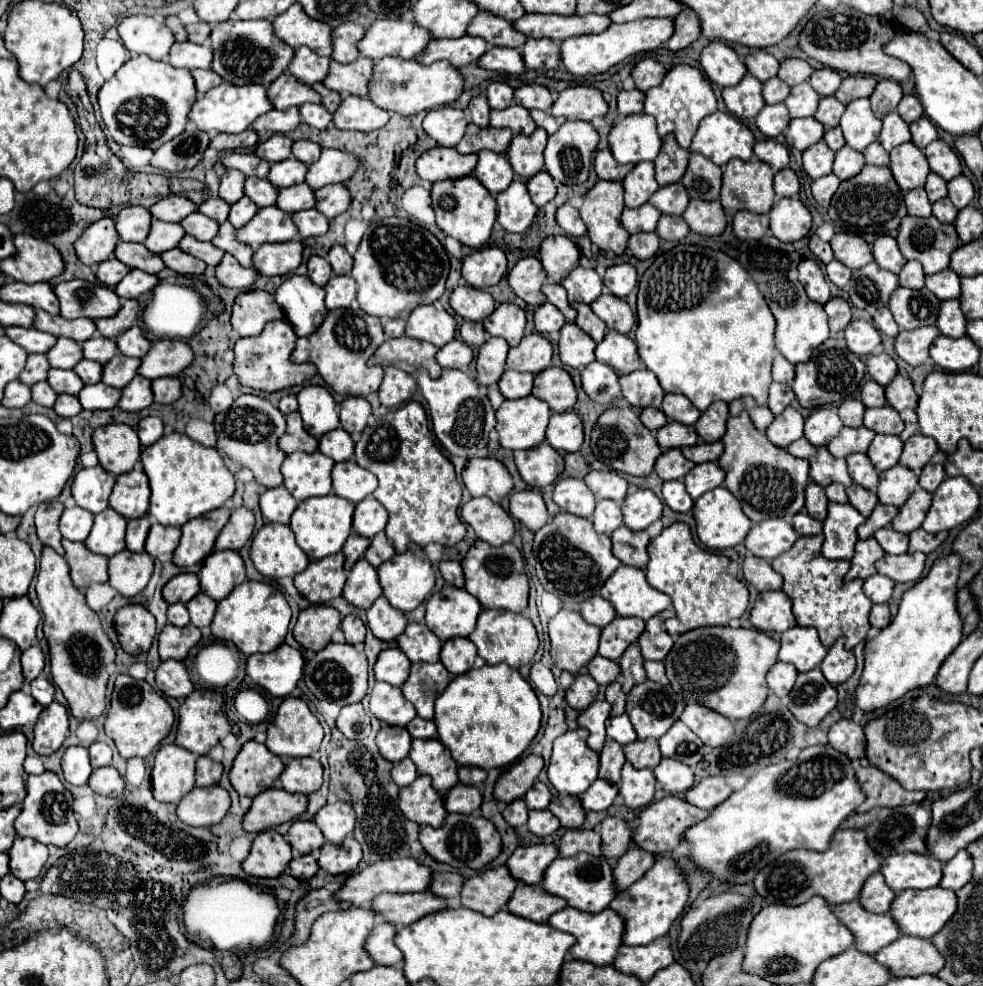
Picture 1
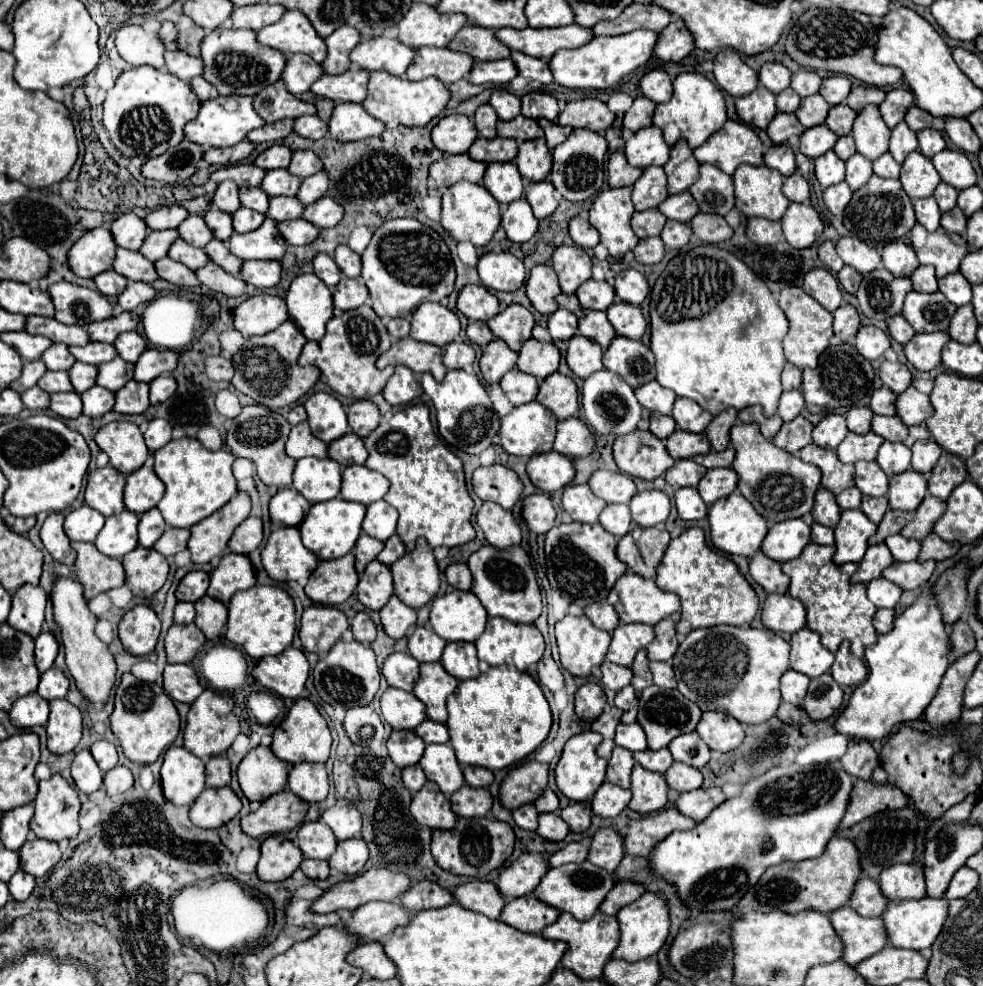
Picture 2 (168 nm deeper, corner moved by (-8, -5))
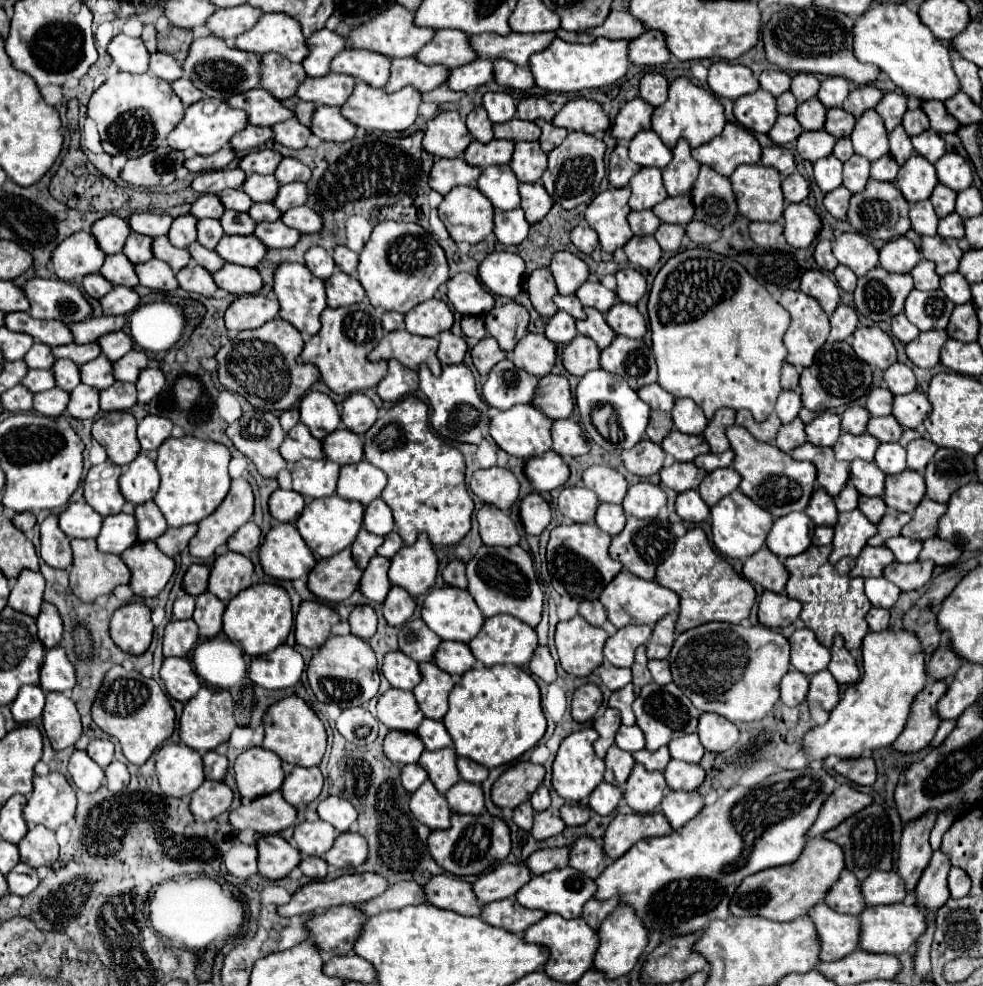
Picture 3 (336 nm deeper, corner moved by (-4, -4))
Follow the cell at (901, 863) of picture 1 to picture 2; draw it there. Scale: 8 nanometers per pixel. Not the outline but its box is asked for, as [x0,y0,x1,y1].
[880,862,926,900]

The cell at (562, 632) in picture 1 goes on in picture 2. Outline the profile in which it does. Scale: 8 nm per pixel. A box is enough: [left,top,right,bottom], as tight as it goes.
[556,616,610,676]

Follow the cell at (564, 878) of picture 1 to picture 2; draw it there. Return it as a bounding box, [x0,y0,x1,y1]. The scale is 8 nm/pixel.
[534,862,614,920]

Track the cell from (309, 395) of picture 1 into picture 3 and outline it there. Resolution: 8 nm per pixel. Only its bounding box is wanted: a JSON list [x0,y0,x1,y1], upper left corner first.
[300,391,340,439]

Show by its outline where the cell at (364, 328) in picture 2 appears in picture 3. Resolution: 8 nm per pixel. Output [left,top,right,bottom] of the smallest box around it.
[298,303,386,395]

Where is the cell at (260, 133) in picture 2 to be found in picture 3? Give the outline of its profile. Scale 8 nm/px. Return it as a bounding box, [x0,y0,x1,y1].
[230,125,274,151]

